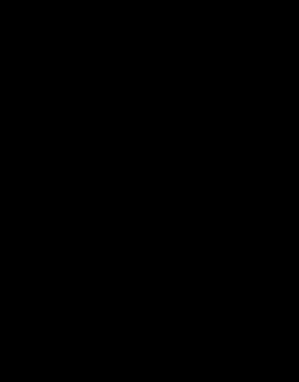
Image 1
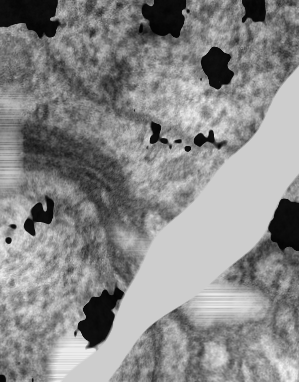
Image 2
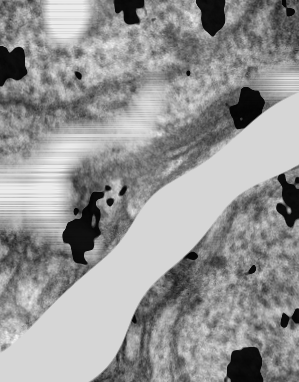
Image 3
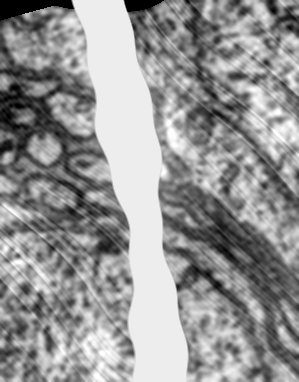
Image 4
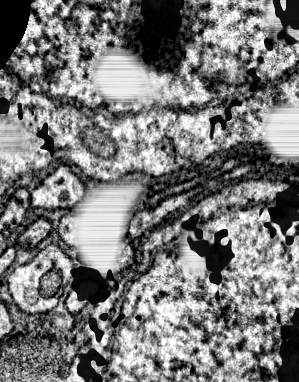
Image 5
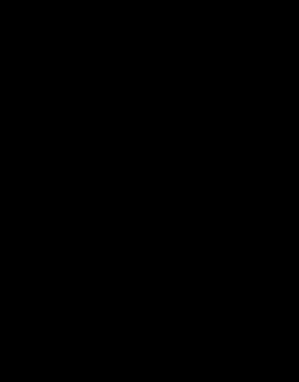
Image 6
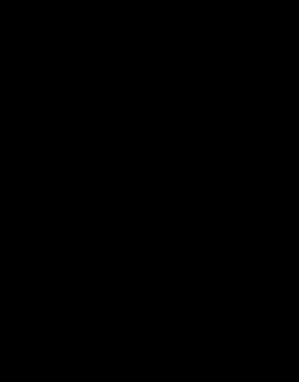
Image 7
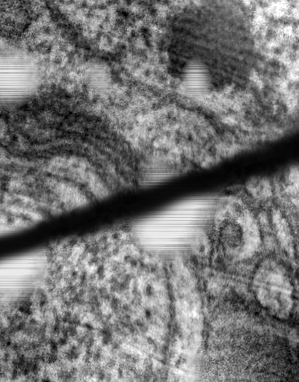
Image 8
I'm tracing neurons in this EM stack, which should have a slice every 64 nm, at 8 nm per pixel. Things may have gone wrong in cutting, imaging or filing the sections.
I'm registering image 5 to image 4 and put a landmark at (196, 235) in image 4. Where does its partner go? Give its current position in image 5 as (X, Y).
(202, 201)

